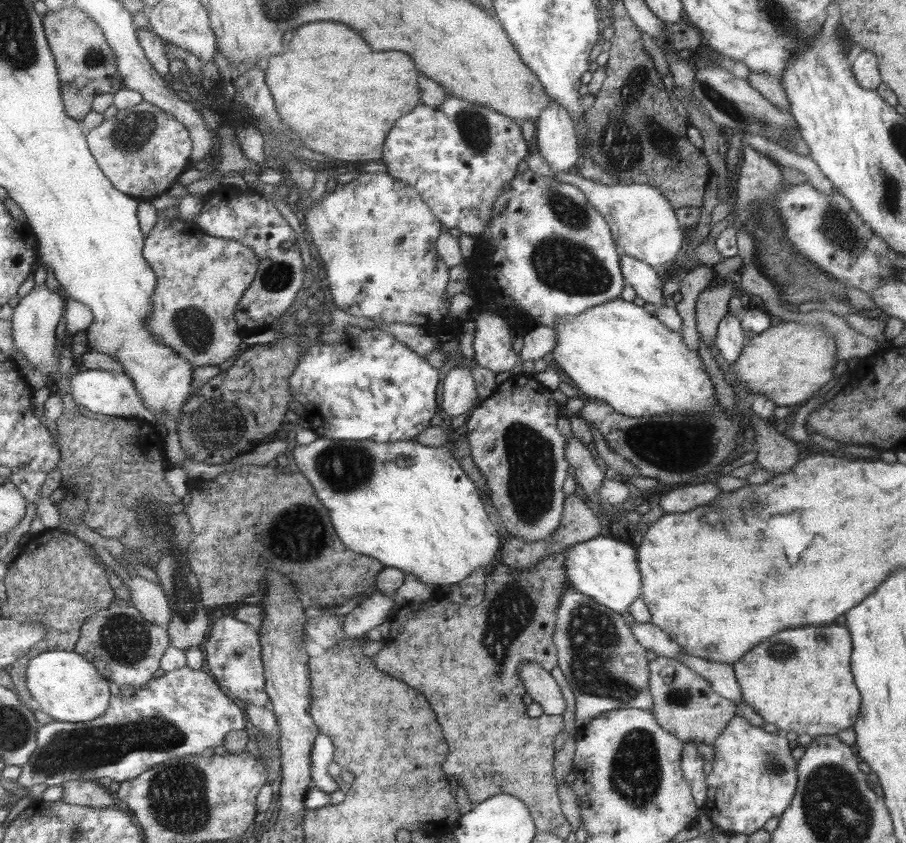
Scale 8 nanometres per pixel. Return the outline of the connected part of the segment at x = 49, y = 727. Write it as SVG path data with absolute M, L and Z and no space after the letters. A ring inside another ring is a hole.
M189 666L181 668L181 670L173 670L171 672L166 672L163 676L155 678L153 681L149 682L143 689L137 691L133 696L123 697L117 695L111 698L111 706L107 710L107 714L103 714L101 718L95 718L91 722L59 722L52 721L50 723L44 724L38 733L38 748L32 756L31 762L23 766L21 774L15 780L19 786L22 786L24 790L29 790L31 786L35 784L47 784L50 786L59 786L68 780L81 780L89 779L92 781L97 781L98 778L110 778L115 782L127 782L141 776L147 770L151 770L155 765L161 764L163 761L169 760L171 757L180 757L189 754L193 755L212 755L211 751L216 746L224 746L225 736L233 730L244 730L247 726L248 716L243 712L243 708L239 708L233 698L227 693L222 686L219 686L217 679L211 674L211 672L204 672L203 670L193 670Z

